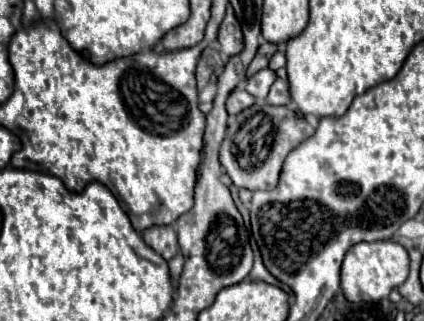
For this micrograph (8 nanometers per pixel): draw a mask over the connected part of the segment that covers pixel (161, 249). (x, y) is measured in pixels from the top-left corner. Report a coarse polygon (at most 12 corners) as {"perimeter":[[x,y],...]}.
{"perimeter":[[150,226],[144,242],[162,258],[178,252],[174,226]]}

